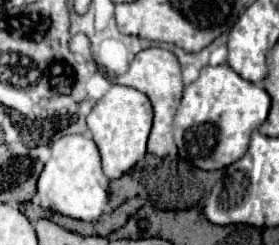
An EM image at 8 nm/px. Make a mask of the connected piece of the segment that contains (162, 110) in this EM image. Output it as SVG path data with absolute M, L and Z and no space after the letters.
M154 46L146 48L140 54L136 54L134 62L130 64L130 70L124 76L116 78L114 82L136 88L150 98L154 106L154 126L148 138L148 152L156 156L168 156L170 150L174 148L174 114L182 98L182 72L176 54L164 48L154 48Z

